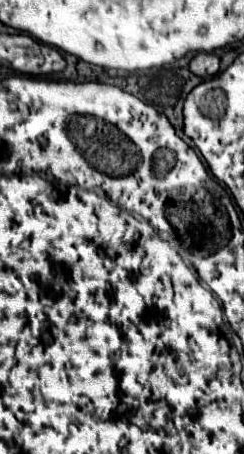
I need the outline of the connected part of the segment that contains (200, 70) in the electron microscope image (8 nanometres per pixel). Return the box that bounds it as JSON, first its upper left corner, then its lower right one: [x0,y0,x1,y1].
[189,53,219,77]

